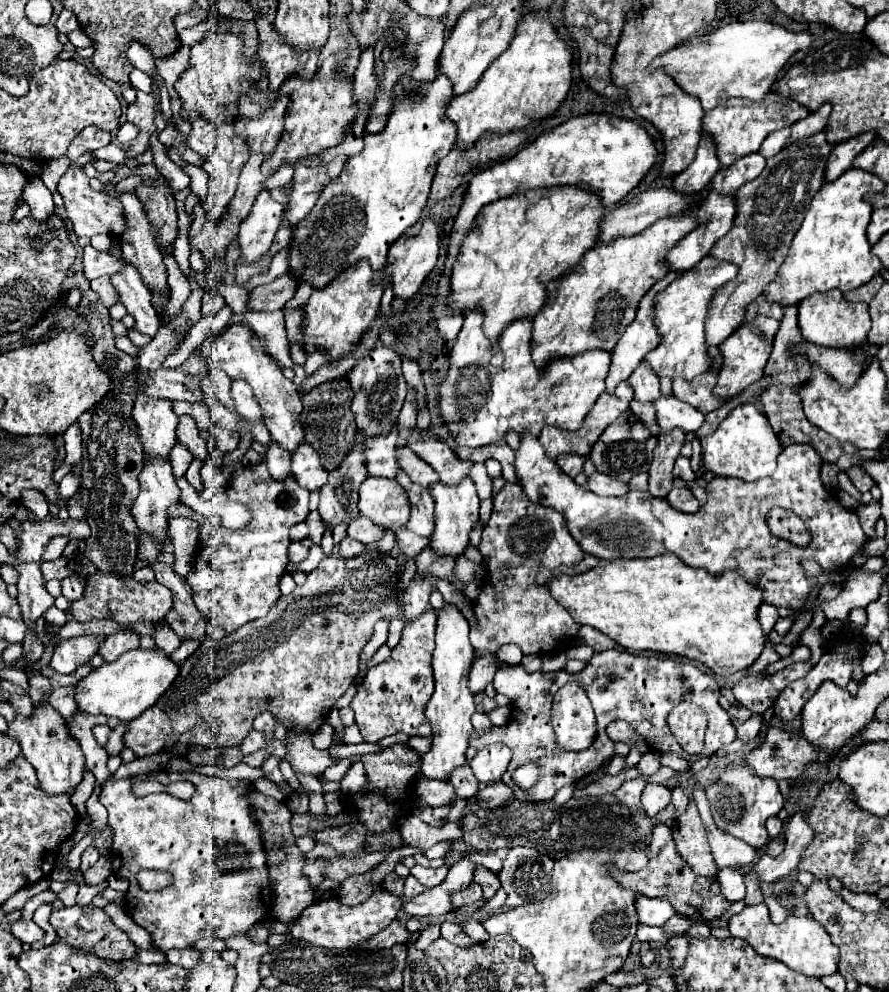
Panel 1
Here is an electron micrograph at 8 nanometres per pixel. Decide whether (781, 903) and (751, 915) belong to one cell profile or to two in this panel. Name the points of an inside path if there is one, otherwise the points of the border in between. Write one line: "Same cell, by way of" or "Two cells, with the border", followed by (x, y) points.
Two cells, with the border (764, 903), (766, 903), (767, 909), (769, 909), (770, 916), (774, 924), (781, 924), (786, 918), (789, 918), (790, 916), (806, 917), (810, 915)

